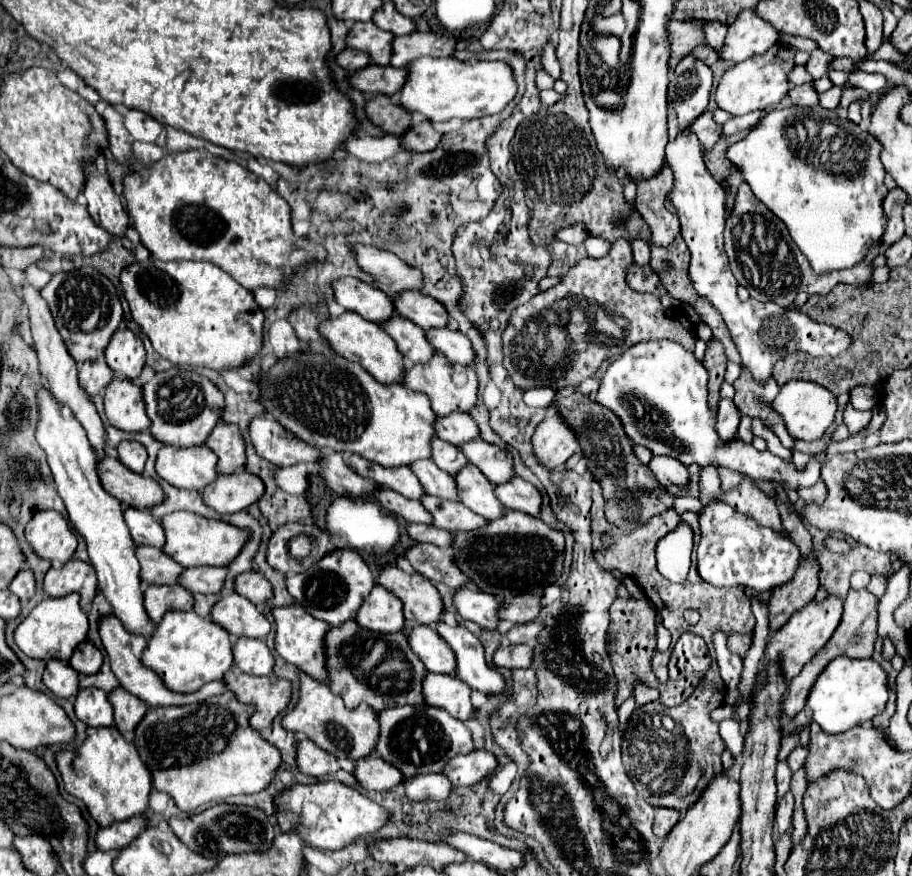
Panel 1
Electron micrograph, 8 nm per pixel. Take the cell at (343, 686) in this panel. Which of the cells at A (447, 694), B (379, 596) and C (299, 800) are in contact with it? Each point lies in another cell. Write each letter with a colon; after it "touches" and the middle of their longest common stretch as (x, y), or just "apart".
A: touches (421, 688)
B: touches (375, 631)
C: apart

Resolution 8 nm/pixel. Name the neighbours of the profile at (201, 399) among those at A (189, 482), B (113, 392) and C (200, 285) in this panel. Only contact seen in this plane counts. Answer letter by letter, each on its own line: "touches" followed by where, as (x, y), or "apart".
A: touches (182, 447)
B: touches (145, 408)
C: touches (186, 367)

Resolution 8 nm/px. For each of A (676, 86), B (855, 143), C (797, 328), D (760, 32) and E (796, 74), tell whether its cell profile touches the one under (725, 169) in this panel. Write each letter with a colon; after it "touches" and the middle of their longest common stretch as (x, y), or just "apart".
A: apart
B: touches (729, 146)
C: touches (709, 171)
D: apart
E: apart

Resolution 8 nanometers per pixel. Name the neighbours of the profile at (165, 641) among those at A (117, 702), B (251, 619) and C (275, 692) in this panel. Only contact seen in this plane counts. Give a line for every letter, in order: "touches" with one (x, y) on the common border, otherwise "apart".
A: apart
B: touches (221, 627)
C: touches (226, 671)

